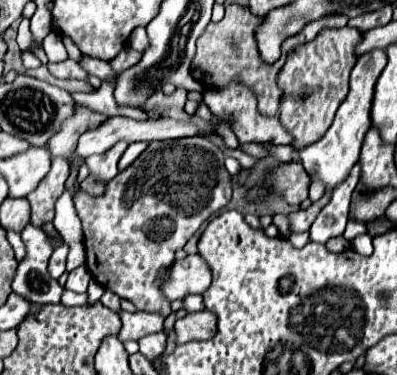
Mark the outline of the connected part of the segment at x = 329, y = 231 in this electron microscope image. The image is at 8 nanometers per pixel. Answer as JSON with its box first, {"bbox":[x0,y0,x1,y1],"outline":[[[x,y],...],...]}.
{"bbox":[309,161,361,243],"outline":[[[359,161],[351,169],[345,181],[341,181],[333,191],[331,191],[331,201],[327,207],[321,209],[319,217],[311,225],[309,233],[315,243],[327,243],[331,237],[339,237],[345,231],[347,225],[347,207],[351,203],[351,195],[355,191],[355,185],[361,177],[361,165]]]}

